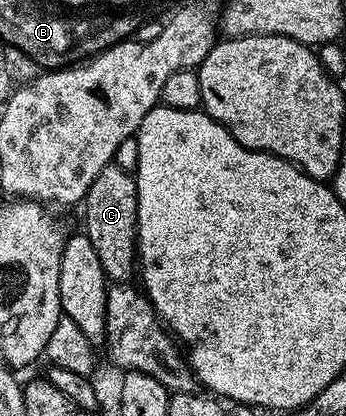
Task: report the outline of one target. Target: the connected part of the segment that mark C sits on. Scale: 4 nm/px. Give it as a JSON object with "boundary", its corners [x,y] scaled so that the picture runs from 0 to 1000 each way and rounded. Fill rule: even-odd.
{"boundary":[[[327,392],[295,401],[295,411],[283,411],[283,430],[272,430],[272,440],[260,440],[254,464],[237,486],[240,558],[269,584],[306,666],[335,680],[370,680],[387,666],[396,478],[390,423]]]}

